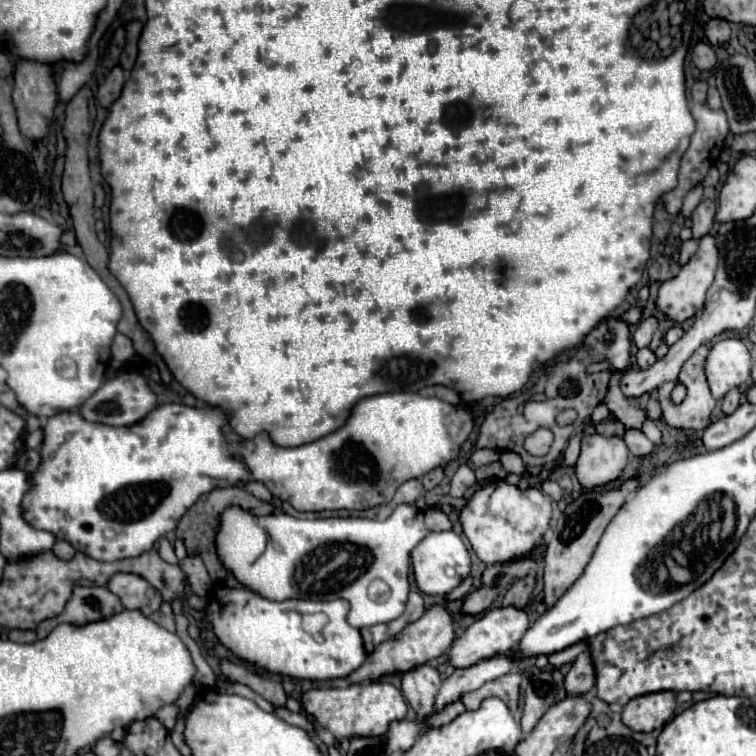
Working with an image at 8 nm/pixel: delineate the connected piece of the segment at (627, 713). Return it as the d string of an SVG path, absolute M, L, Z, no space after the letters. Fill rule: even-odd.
M661 691L631 699L623 707L623 723L639 733L661 729L675 711L675 693Z

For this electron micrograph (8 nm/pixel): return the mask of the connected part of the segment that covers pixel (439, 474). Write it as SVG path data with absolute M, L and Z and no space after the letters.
M437 467L437 469L429 471L425 477L421 477L425 489L433 489L433 487L437 487L437 485L441 483L441 479L443 479L443 467Z

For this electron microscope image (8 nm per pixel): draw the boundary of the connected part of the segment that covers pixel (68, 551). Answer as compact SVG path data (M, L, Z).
M57 541L51 551L53 551L57 557L61 557L63 561L69 561L69 559L75 555L75 549L73 549L67 541Z

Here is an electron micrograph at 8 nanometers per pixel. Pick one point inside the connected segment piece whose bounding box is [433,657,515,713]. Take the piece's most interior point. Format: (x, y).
(461, 681)

